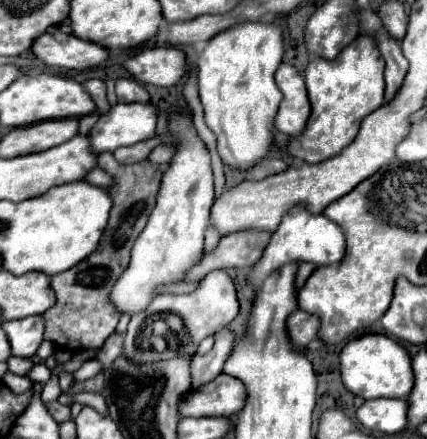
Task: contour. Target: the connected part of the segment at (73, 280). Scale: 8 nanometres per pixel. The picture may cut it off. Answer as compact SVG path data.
M100 153L98 159L96 159L96 167L100 167L102 171L106 171L114 179L114 185L106 187L108 195L114 201L108 225L104 229L104 235L100 239L98 249L92 255L82 259L72 269L50 277L50 287L56 293L56 303L54 303L54 307L50 307L48 311L42 313L42 319L44 319L44 339L48 339L48 341L52 341L56 345L62 345L64 349L70 349L70 351L74 351L74 349L80 351L80 349L88 349L88 347L102 347L104 341L114 333L114 329L118 325L118 319L120 319L120 311L112 305L110 291L112 291L114 283L118 281L118 277L128 267L132 245L134 245L136 237L140 235L140 231L146 225L146 219L148 219L148 215L150 215L150 211L152 211L152 207L156 203L156 193L158 193L160 179L162 179L162 173L158 171L156 165L150 165L148 161L134 163L134 165L120 165L120 163L114 161L112 153Z

